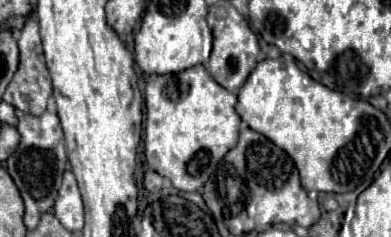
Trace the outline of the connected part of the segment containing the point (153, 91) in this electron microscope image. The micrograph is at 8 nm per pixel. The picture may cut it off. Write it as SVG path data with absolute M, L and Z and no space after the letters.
M204 65L190 67L182 73L174 75L158 75L146 85L146 139L144 139L144 155L146 163L162 177L170 179L172 185L180 191L198 191L208 177L214 173L220 159L236 145L238 141L238 127L241 128L240 119L236 113L238 91L228 91L220 87Z

